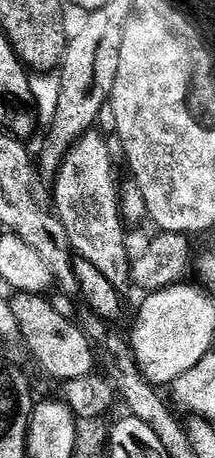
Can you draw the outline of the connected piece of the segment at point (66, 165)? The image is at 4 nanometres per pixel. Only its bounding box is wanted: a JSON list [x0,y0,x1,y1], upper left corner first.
[52,128,131,288]

